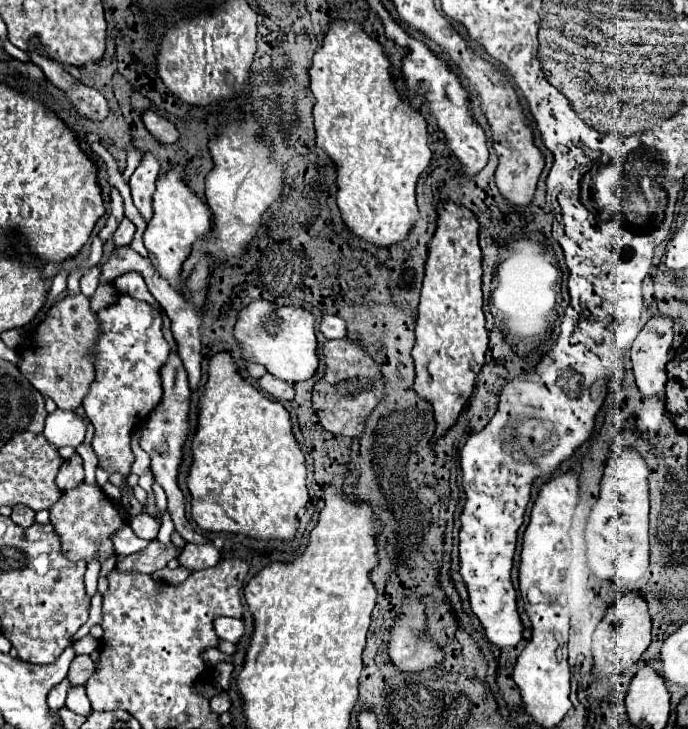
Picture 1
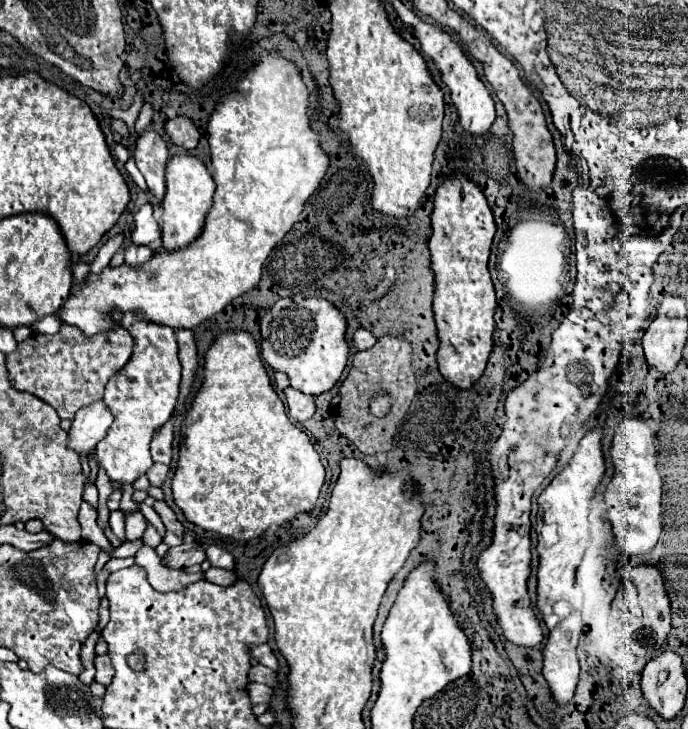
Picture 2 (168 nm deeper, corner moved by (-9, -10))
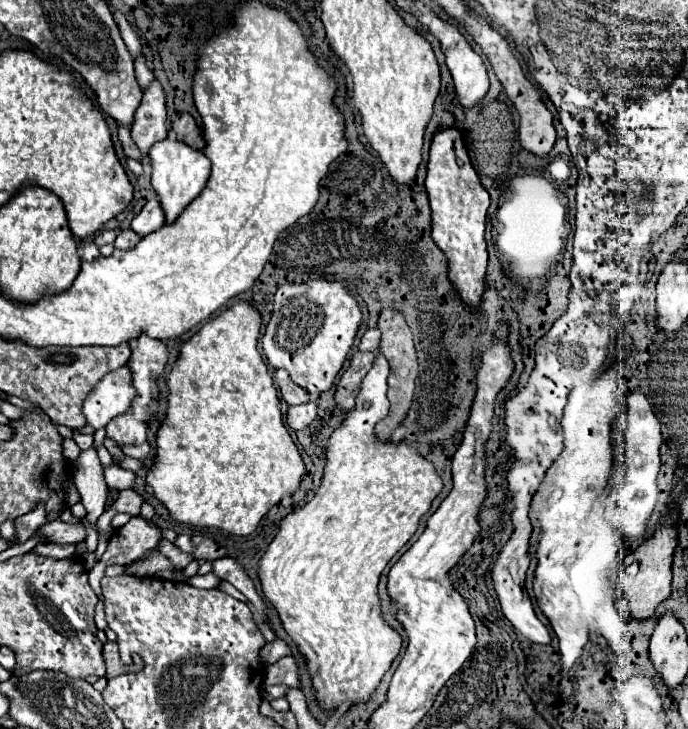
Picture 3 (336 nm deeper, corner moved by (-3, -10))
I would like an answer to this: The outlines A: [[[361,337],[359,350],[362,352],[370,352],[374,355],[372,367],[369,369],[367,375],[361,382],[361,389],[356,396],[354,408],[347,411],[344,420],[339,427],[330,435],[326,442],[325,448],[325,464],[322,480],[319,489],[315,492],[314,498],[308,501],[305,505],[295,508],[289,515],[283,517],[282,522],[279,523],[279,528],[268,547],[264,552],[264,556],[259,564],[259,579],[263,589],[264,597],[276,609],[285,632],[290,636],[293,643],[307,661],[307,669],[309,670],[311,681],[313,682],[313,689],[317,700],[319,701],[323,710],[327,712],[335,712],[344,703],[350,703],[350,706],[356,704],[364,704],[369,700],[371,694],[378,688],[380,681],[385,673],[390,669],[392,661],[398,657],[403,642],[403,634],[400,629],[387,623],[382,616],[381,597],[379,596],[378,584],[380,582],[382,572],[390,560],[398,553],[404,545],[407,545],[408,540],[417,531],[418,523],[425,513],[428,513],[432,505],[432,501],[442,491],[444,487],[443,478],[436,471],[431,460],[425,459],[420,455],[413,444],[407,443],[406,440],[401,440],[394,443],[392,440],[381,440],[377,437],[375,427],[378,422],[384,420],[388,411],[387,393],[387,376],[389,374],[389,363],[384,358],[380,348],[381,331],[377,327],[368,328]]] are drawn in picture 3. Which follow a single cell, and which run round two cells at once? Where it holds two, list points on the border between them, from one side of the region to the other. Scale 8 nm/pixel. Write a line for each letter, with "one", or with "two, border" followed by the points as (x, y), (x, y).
A: one

